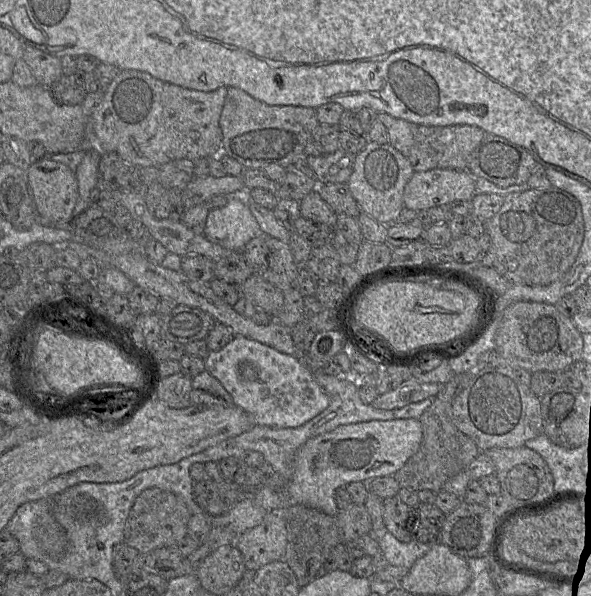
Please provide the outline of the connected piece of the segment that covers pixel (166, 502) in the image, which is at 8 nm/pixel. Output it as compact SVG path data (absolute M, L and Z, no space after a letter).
M148 488L135 500L123 531L123 542L142 555L162 547L176 547L187 536L187 525L192 516L188 506L176 494L160 489Z

